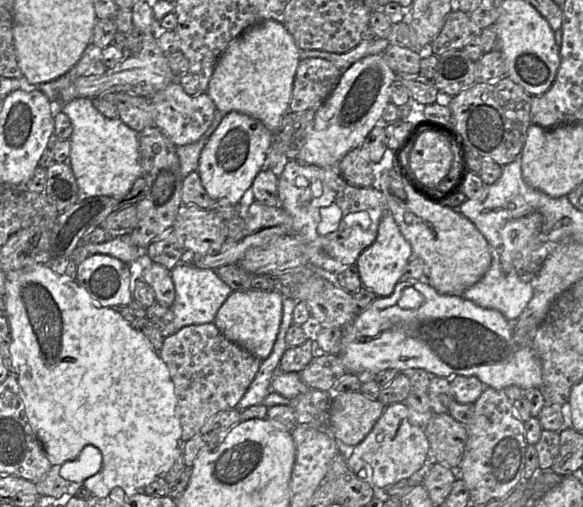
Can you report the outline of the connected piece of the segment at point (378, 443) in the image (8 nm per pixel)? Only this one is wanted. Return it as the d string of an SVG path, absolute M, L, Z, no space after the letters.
M404 402L386 406L369 434L352 449L348 467L361 480L381 491L386 486L409 478L429 458L429 441L423 428L414 425Z

